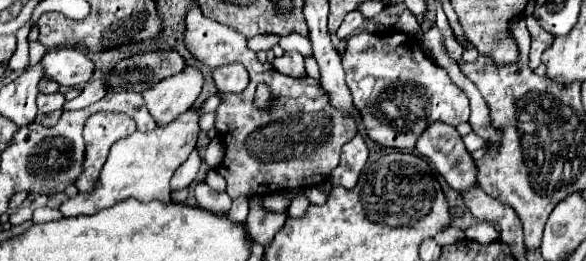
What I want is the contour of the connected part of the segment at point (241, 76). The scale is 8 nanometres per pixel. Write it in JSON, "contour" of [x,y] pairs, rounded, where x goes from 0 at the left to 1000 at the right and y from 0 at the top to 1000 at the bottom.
{"contour":[[[379,249],[365,264],[365,318],[379,356],[413,356],[423,326],[423,280],[410,249]]]}

